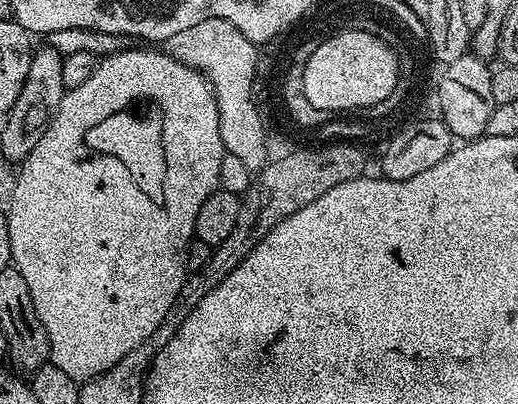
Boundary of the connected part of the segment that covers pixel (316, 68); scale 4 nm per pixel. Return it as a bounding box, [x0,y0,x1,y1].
[304,29,399,112]

